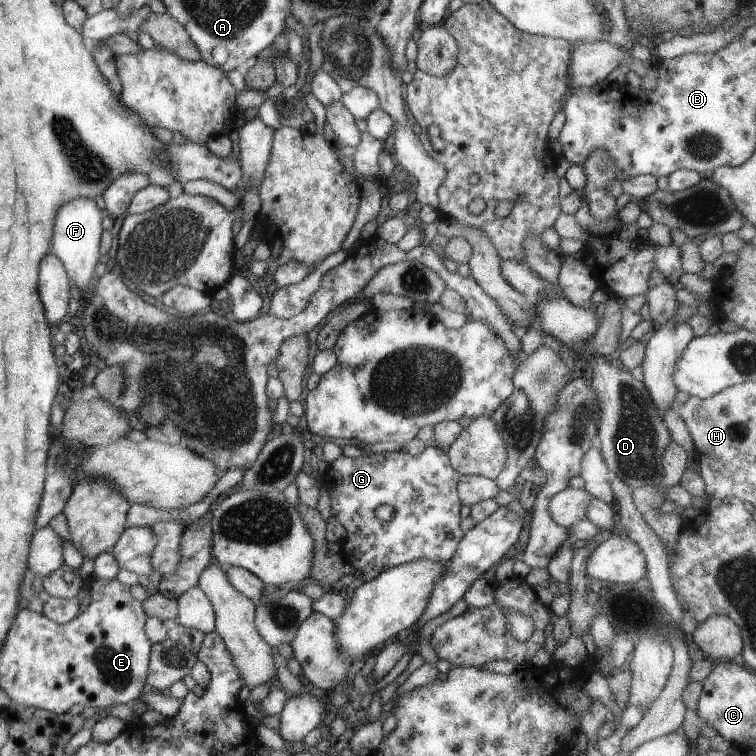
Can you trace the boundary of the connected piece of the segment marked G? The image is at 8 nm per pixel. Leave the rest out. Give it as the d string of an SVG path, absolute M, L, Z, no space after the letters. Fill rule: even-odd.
M426 445L418 455L402 451L381 451L362 454L357 458L338 456L331 461L323 478L319 479L327 487L330 500L330 514L346 530L346 537L340 542L340 552L354 570L359 570L363 582L374 579L384 570L408 563L412 560L429 559L446 563L455 552L461 540L459 529L459 500L456 484L460 474L450 465L445 449ZM380 504L391 506L395 512L394 520L379 521L373 510Z

